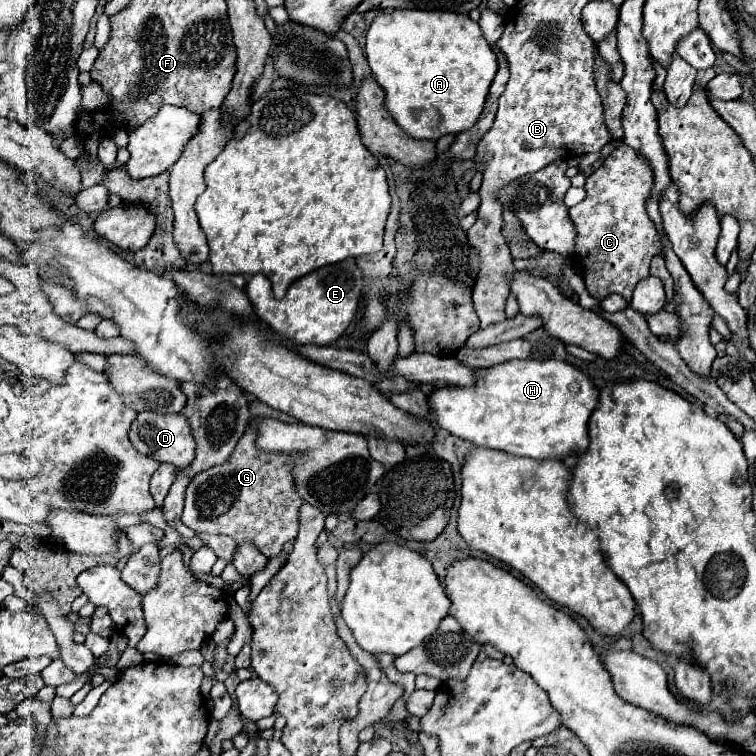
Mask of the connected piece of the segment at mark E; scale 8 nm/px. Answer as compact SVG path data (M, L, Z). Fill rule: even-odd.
M342 260L332 266L318 268L302 278L298 278L286 292L282 300L276 300L272 294L270 280L264 274L254 274L246 282L246 296L252 302L254 314L274 328L282 338L294 342L296 346L316 344L330 346L334 344L352 324L358 310L358 298L362 292L362 272L354 260Z

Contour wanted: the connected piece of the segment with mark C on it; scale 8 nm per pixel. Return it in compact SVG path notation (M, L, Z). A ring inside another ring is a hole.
M626 144L614 150L604 164L586 178L586 198L572 206L570 220L576 228L574 262L584 278L588 292L596 300L604 300L610 294L620 294L630 302L638 280L648 278L650 260L662 256L662 234L652 224L648 212L644 212L644 200L652 192L652 168L642 160L638 152L632 152Z

